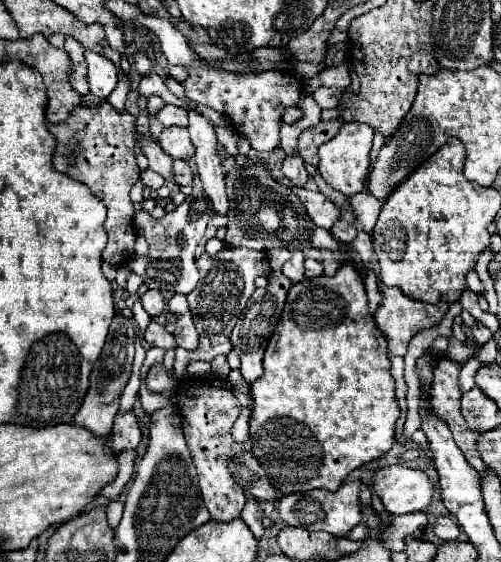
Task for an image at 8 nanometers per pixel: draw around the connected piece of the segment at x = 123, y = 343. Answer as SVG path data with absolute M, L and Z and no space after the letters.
M116 314L116 318L110 324L108 340L102 348L102 354L100 354L100 358L96 360L96 364L90 372L90 386L88 386L86 398L84 398L80 410L76 412L76 416L70 422L74 426L82 426L88 432L96 434L96 438L106 438L112 432L112 422L114 422L114 416L116 416L118 406L120 406L122 390L124 390L124 386L126 386L126 382L130 380L130 374L132 374L134 336L136 336L134 334L134 320L126 318L124 314Z

